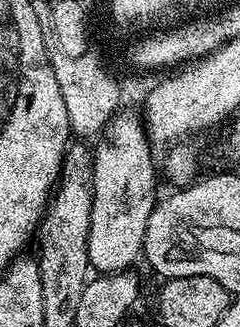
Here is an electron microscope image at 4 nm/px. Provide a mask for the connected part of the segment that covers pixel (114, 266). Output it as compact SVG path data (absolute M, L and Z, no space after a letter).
M122 110L120 113L114 114L113 118L105 124L103 134L96 140L97 151L92 152L93 156L93 204L91 205L91 221L89 222L89 240L87 241L87 257L89 258L90 268L94 272L102 275L114 275L116 271L128 271L134 265L136 259L140 260L143 255L145 246L145 230L147 229L147 221L153 212L153 204L158 202L159 194L157 195L157 175L159 179L159 171L153 168L154 148L149 142L149 137L145 133L145 124L140 114L132 115L131 112Z

